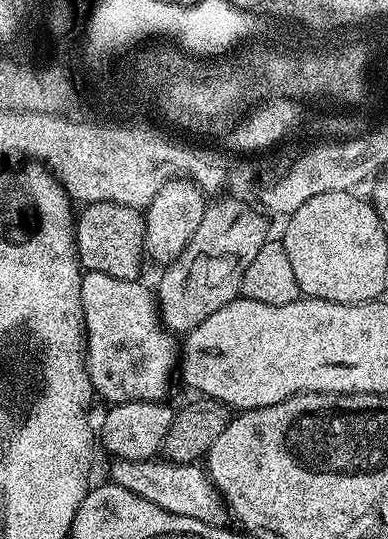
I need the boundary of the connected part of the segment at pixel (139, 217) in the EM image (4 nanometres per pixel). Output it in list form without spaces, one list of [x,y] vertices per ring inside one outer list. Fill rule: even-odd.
[[[93,202],[82,211],[75,221],[80,265],[89,272],[109,274],[122,280],[139,280],[142,277],[143,260],[145,261],[144,213],[117,202]]]

